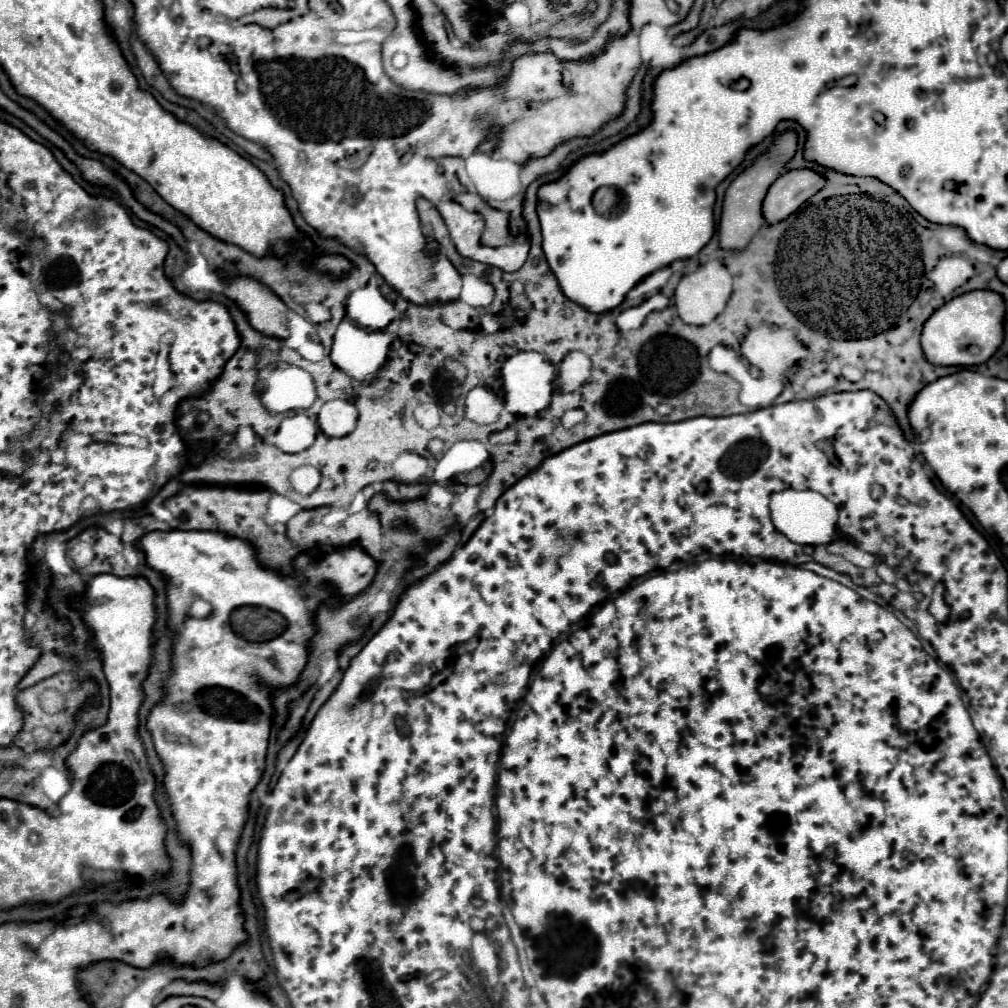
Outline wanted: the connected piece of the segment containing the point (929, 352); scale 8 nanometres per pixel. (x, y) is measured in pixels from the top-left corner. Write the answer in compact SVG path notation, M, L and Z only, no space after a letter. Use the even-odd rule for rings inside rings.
M973 290L953 298L923 326L921 348L925 358L935 366L975 366L987 362L1003 342L1003 316L1005 302L991 290ZM971 344L977 346L975 354L969 352Z

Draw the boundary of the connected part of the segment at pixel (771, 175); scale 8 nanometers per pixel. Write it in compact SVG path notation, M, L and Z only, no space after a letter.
M785 132L781 134L775 142L773 148L759 156L751 168L747 168L743 174L739 174L727 188L725 192L725 200L723 200L723 214L721 214L721 222L719 222L719 244L723 250L729 252L737 252L737 250L745 250L747 244L751 242L751 238L757 234L757 230L765 224L763 214L761 214L761 202L767 194L767 188L773 184L773 180L781 174L781 168L791 160L791 156L797 150L797 136L793 132Z

